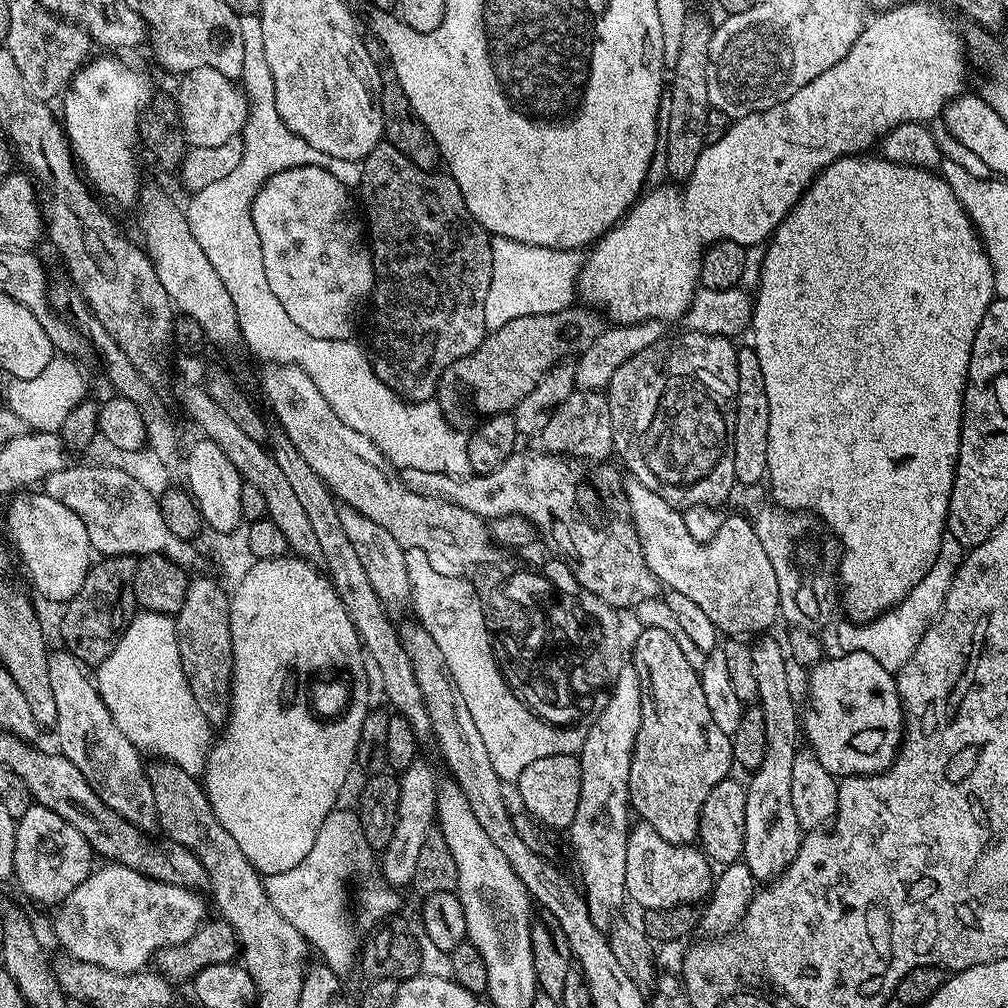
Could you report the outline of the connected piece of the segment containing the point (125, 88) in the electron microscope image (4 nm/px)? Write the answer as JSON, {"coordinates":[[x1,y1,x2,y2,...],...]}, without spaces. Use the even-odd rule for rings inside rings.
{"coordinates":[[104,55,108,56,100,56,97,60,95,60,95,58,89,59,87,63,85,63,84,67,72,77,72,83,68,85,62,96,62,101,64,100,64,114,62,112,62,123,65,134,69,138,69,144,72,147,73,154,79,160,79,167,82,169,83,175,86,177,88,184,91,185,91,187,95,189,101,197,116,196,116,200,120,204,135,205,142,187,142,181,140,181,140,164,136,161,136,146,138,148,138,145,141,143,138,126,139,120,144,114,145,109,148,108,154,100,154,94,152,94,152,80,146,73,139,72,138,69,131,68,130,65,123,64,120,60,115,60,115,58,112,57,115,55]]}

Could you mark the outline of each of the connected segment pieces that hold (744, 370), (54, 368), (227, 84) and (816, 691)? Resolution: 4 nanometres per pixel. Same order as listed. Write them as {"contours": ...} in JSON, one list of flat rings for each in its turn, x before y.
{"contours":[[[751,346,737,347,738,394,736,395,736,417,734,418,734,474,737,485,756,484,768,475,766,450,770,442,770,402,766,402,766,378,762,378,762,365,758,363,758,354]],[[57,355,42,370,40,374,34,374,34,378,25,380,12,380,8,388,8,400,6,406,18,418,32,430,37,432,59,432,62,422,66,422,70,410,78,406,86,398,84,392,84,376,75,359,67,355]],[[202,66,189,69,179,80,176,105,189,147,219,146,243,131,249,112,248,95,231,77]],[[850,652,839,655,834,657,833,660,828,660,829,658,821,659,820,663,815,665,807,673,807,676,809,675,808,709,803,709,802,712,802,732,806,740,808,736,807,747,818,758,818,762,822,762,822,766,826,766,826,770,837,778,843,778,845,776,873,776,876,772,885,772,896,761,896,753,900,751,900,745,904,735,904,708,900,705,900,695,898,694,895,675,887,672,878,662,874,662,874,658,870,658,870,654]]]}

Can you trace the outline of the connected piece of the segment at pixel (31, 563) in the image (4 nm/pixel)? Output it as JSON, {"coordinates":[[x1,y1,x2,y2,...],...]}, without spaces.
{"coordinates":[[24,490,13,495,8,504,8,528,12,531,12,540,16,543,16,552,24,563,30,579,36,588,48,600,66,602,82,590,82,582,86,582,86,574,94,563,92,543,86,534,86,526,82,526,82,518,70,510,70,506,62,506,62,502,54,502,54,498,44,495,40,490]]}

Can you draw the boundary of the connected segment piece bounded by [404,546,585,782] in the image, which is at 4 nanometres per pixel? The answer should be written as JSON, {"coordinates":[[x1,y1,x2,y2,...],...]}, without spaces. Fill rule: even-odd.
{"coordinates":[[415,546,405,551,404,557,406,574,410,574,410,604,413,609,416,607,415,619,428,631,430,638,438,642,438,650,442,650,442,658,446,658,446,666,450,666,450,674,454,682,458,682,458,690,462,690,462,698,478,726,478,734,482,734,482,742,486,742,486,754,490,754,492,768,501,781,516,782,523,768,538,758,551,755,576,756,584,741,584,728,579,732,552,732,552,724,548,728,536,724,536,720,532,720,532,716,528,716,528,712,524,712,524,708,520,708,520,704,508,696,504,684,500,684,500,676,496,676,496,668,492,668,492,656,488,656,488,640,484,640,484,624,480,621,480,608,476,602,477,585,463,575,439,572,436,569,439,567]]}

